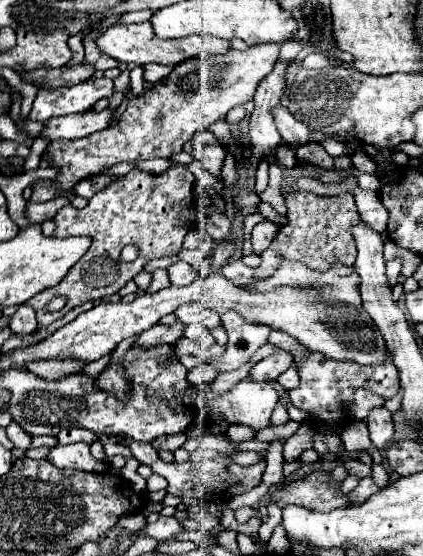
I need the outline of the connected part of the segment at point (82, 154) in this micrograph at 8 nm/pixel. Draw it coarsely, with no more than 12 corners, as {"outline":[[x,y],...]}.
{"outline":[[281,42],[187,58],[115,128],[49,144],[47,202],[117,162],[171,158],[253,100]]}

